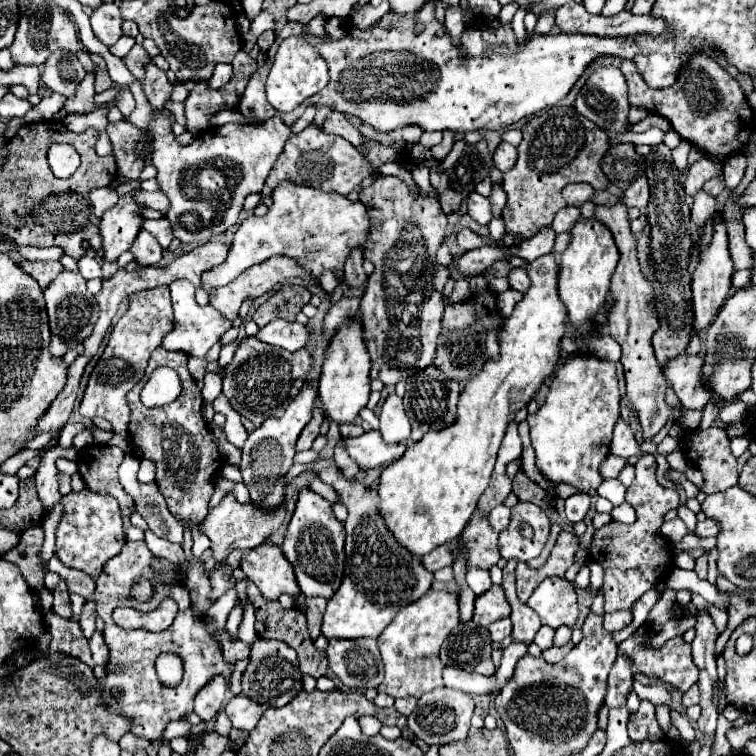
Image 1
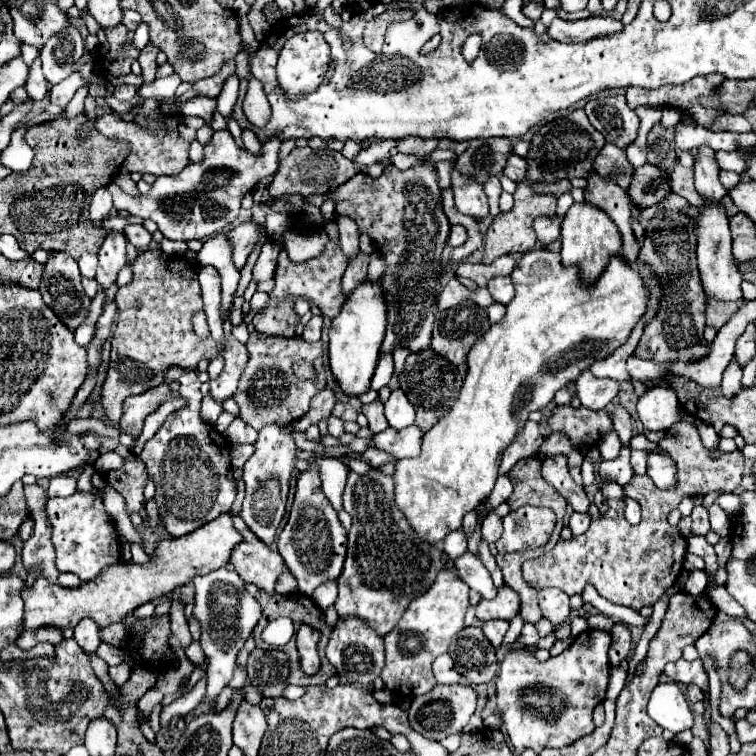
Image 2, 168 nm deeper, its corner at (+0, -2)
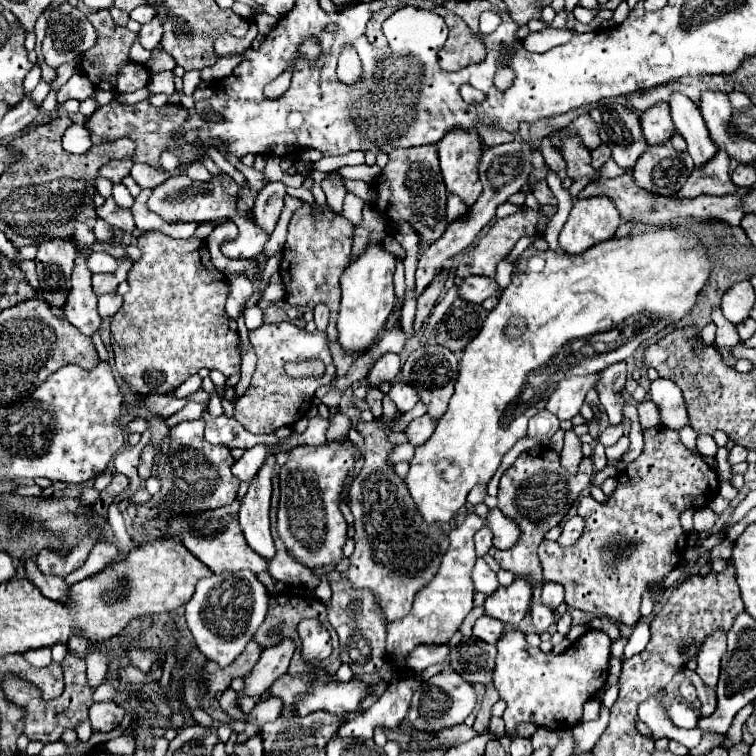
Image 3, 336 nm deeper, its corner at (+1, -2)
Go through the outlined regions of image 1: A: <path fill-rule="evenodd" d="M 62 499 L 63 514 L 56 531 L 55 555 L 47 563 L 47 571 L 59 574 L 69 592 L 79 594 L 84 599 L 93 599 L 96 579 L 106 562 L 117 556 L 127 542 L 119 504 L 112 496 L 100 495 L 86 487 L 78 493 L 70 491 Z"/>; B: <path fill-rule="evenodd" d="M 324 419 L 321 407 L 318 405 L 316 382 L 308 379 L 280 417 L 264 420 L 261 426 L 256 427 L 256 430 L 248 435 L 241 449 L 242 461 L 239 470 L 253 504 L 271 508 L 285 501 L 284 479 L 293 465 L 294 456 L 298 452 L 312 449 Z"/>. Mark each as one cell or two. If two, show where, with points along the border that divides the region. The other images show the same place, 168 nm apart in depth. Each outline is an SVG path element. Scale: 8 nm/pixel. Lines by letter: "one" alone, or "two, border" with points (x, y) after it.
A: two, border (54, 555), (68, 566), (83, 571), (95, 579)
B: two, border (317, 404), (311, 409), (311, 417), (295, 441), (294, 451), (296, 453)

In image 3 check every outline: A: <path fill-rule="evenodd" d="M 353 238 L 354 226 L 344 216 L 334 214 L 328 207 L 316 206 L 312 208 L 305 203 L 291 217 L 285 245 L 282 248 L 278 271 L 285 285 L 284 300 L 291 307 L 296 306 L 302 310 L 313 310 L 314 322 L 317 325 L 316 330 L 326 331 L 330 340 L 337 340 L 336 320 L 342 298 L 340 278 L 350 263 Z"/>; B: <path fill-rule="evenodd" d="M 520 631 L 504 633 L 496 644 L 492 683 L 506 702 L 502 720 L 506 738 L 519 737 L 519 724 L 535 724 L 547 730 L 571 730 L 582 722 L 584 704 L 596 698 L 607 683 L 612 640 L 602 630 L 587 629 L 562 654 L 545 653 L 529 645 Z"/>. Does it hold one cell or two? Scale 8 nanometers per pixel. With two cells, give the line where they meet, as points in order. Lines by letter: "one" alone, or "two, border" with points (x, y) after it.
A: two, border (313, 309), (317, 304), (322, 303), (329, 310), (326, 330)
B: one

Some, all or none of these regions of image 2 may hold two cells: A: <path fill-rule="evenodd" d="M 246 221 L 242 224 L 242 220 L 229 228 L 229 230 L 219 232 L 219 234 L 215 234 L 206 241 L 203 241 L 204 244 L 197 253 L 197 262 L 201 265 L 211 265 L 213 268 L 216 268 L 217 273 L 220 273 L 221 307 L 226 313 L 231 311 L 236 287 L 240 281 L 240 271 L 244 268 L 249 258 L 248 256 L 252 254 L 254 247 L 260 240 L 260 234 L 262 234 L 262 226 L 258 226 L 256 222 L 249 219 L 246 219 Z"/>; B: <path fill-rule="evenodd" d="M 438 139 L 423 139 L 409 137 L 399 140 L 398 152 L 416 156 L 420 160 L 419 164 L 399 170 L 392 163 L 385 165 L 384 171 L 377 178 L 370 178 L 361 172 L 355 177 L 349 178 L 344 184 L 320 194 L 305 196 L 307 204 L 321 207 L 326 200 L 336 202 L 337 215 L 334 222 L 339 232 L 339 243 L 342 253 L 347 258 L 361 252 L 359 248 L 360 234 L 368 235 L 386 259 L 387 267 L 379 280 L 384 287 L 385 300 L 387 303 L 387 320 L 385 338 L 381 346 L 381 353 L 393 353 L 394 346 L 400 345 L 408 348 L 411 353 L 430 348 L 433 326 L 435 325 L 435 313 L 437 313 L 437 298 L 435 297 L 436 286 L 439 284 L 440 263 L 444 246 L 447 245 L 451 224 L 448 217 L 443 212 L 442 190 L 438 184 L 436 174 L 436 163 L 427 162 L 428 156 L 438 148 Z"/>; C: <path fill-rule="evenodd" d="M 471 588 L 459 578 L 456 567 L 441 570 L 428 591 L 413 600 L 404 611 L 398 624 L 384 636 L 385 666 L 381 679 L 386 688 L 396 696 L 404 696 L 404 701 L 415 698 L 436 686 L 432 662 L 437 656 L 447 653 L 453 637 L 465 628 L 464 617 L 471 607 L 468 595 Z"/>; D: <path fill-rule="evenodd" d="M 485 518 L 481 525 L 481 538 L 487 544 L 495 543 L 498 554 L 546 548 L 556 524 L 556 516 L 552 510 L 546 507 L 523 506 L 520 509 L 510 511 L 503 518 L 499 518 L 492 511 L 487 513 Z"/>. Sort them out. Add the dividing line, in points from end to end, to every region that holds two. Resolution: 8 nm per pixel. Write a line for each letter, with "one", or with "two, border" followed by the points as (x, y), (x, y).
A: two, border (227, 230), (231, 245), (232, 261), (239, 271)
B: two, border (337, 214), (347, 214), (355, 221), (357, 228), (361, 232)
C: one
D: two, border (502, 518), (500, 522), (502, 530), (496, 542)

